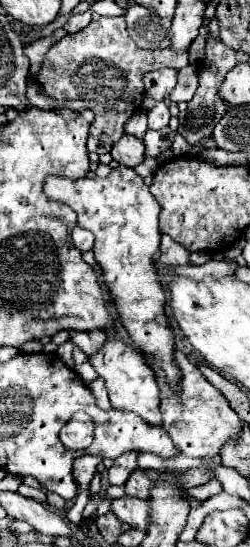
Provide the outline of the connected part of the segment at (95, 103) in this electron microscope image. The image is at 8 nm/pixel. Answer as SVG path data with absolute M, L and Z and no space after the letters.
M100 17L90 21L88 27L84 27L78 33L66 35L60 43L56 43L44 57L38 83L42 91L64 103L64 101L74 101L80 99L86 103L86 109L94 111L96 119L90 123L90 137L88 137L88 151L94 151L98 155L110 153L112 145L124 135L124 123L138 111L142 109L142 99L144 99L144 73L160 69L160 67L186 67L188 65L188 53L172 53L172 49L140 49L136 43L128 37L126 31L126 21L124 17Z

